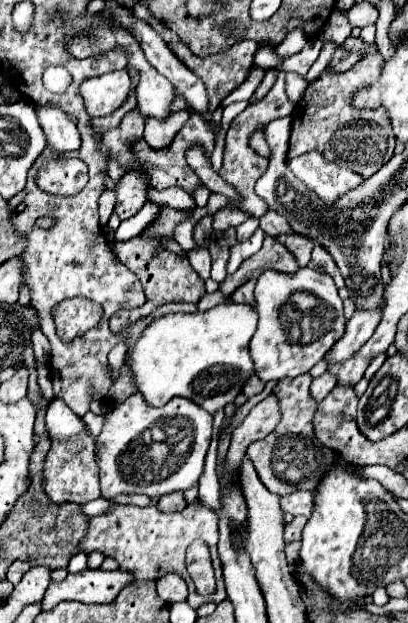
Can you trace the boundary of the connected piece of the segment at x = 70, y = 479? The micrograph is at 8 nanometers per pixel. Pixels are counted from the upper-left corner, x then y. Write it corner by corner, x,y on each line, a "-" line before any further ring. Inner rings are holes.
88,430
82,436
68,440
68,442
52,440
52,448
50,448
50,452
46,456
46,464
44,464
44,486
54,504
60,504
60,502
86,504
90,500
100,498
94,440

